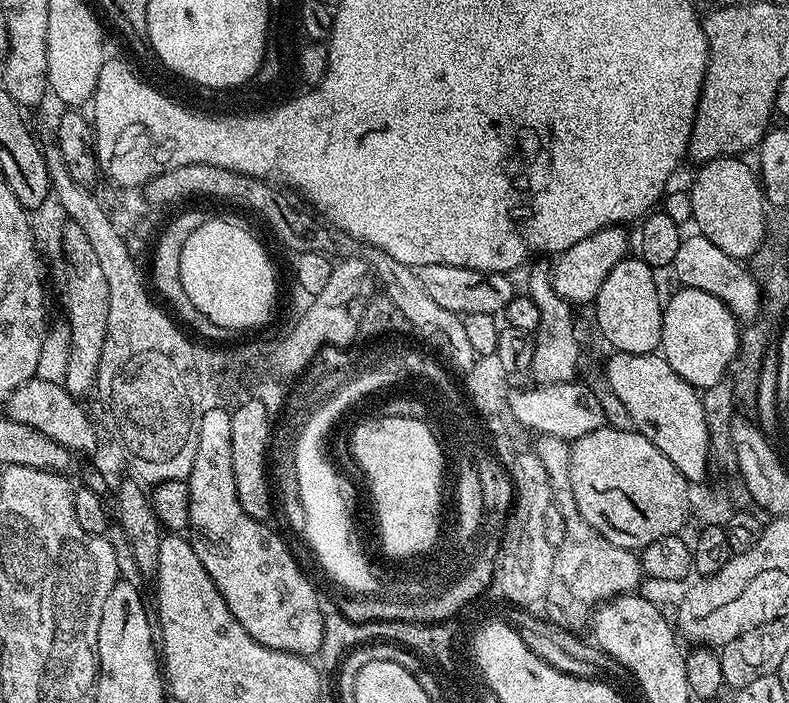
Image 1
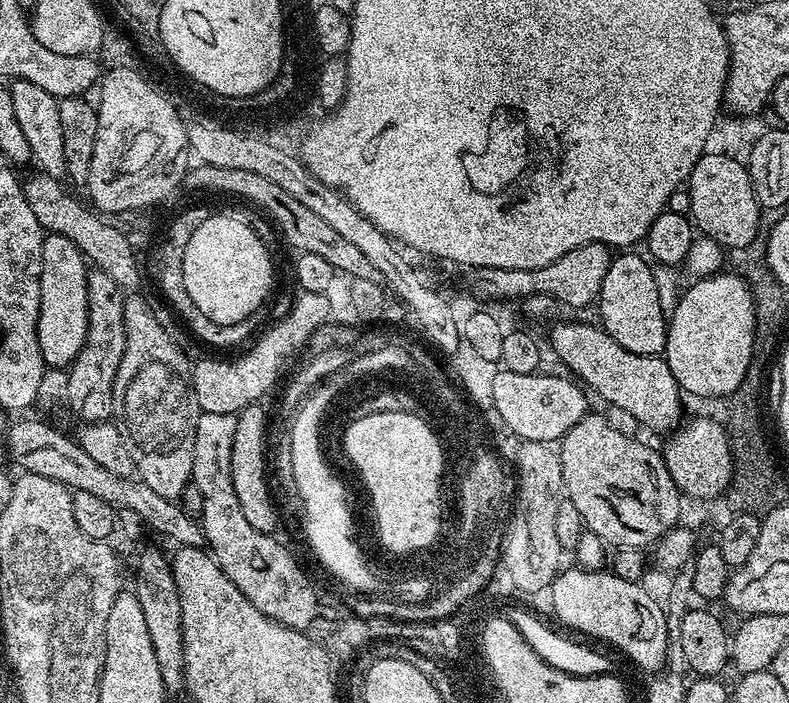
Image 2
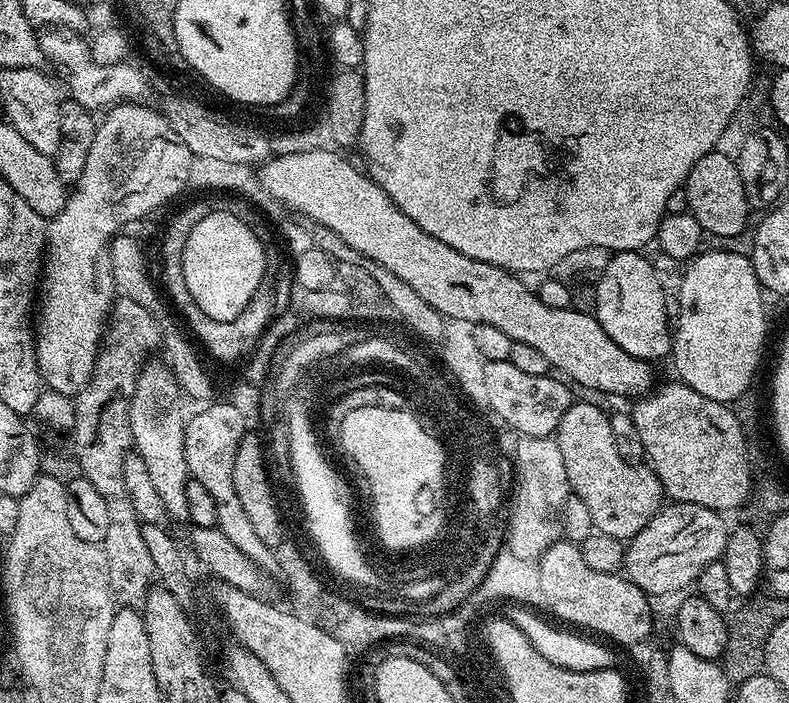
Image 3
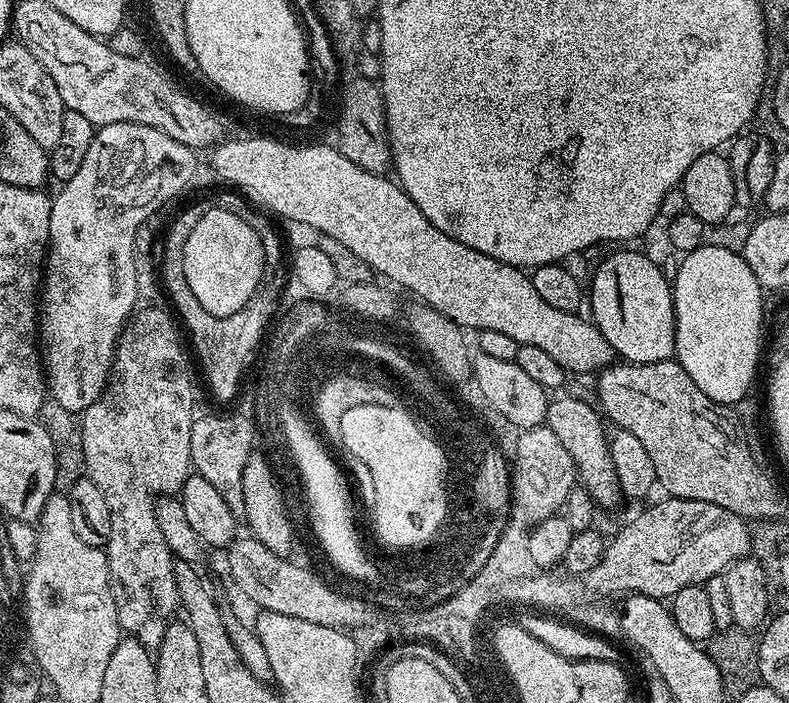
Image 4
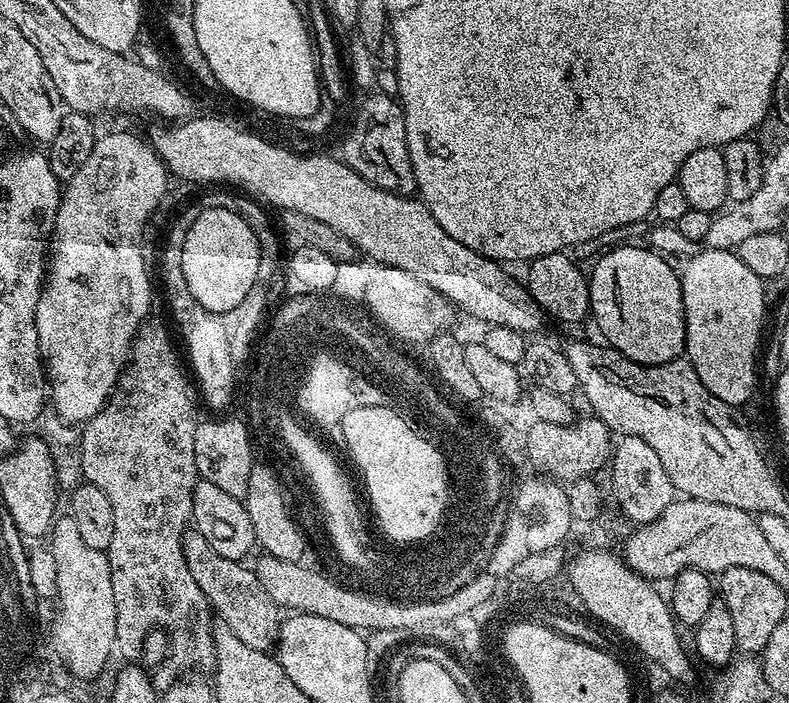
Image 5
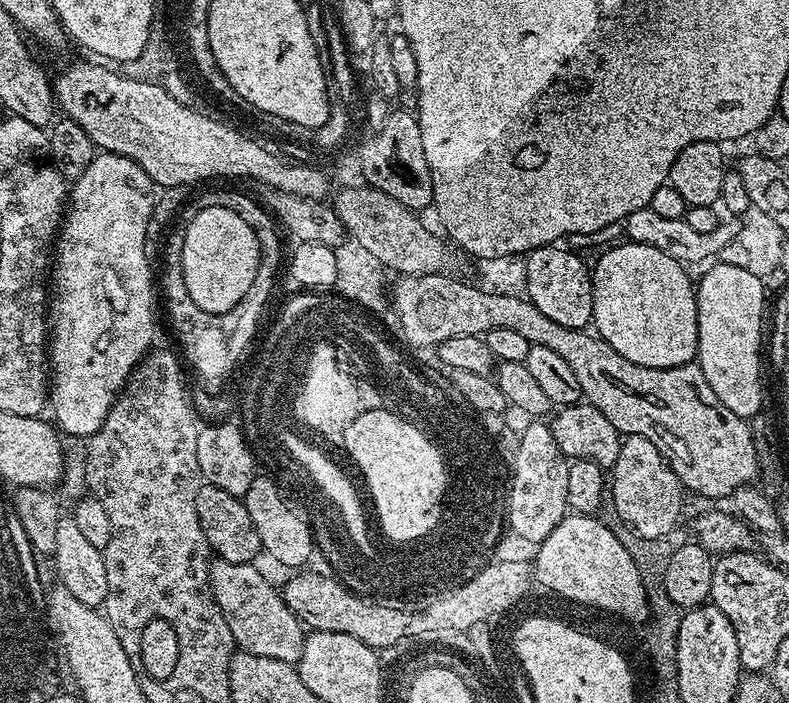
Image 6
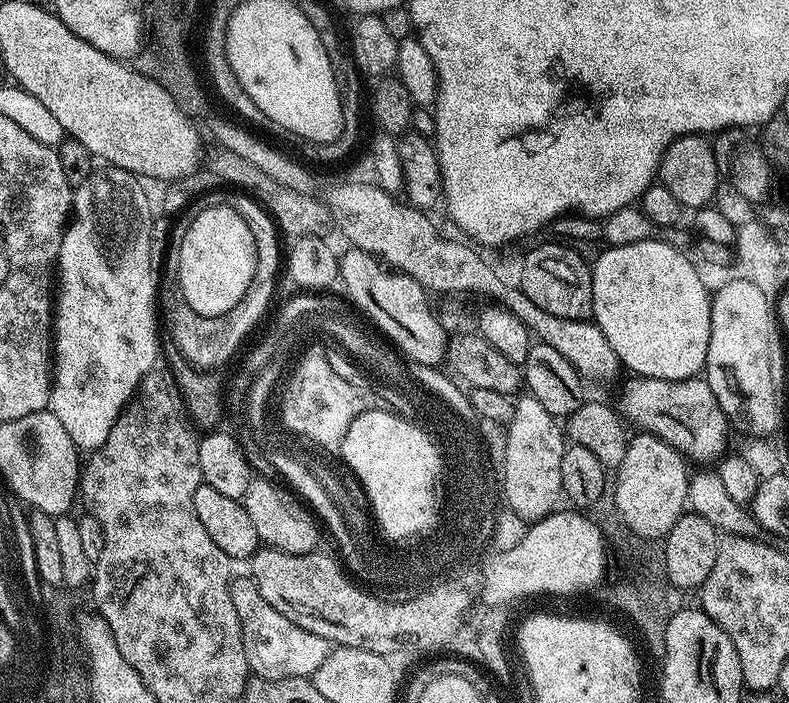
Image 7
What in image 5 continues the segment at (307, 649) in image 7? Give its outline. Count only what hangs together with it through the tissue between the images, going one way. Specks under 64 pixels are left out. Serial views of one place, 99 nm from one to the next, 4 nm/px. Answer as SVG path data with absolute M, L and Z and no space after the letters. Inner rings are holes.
M195 530L184 533L182 550L186 554L186 566L190 566L190 574L194 582L198 582L198 590L206 594L209 605L218 617L219 623L230 626L235 636L246 646L254 646L254 650L267 652L277 647L282 623L282 609L262 590L262 582L258 582L255 571L247 568L247 563L222 558L202 534Z

